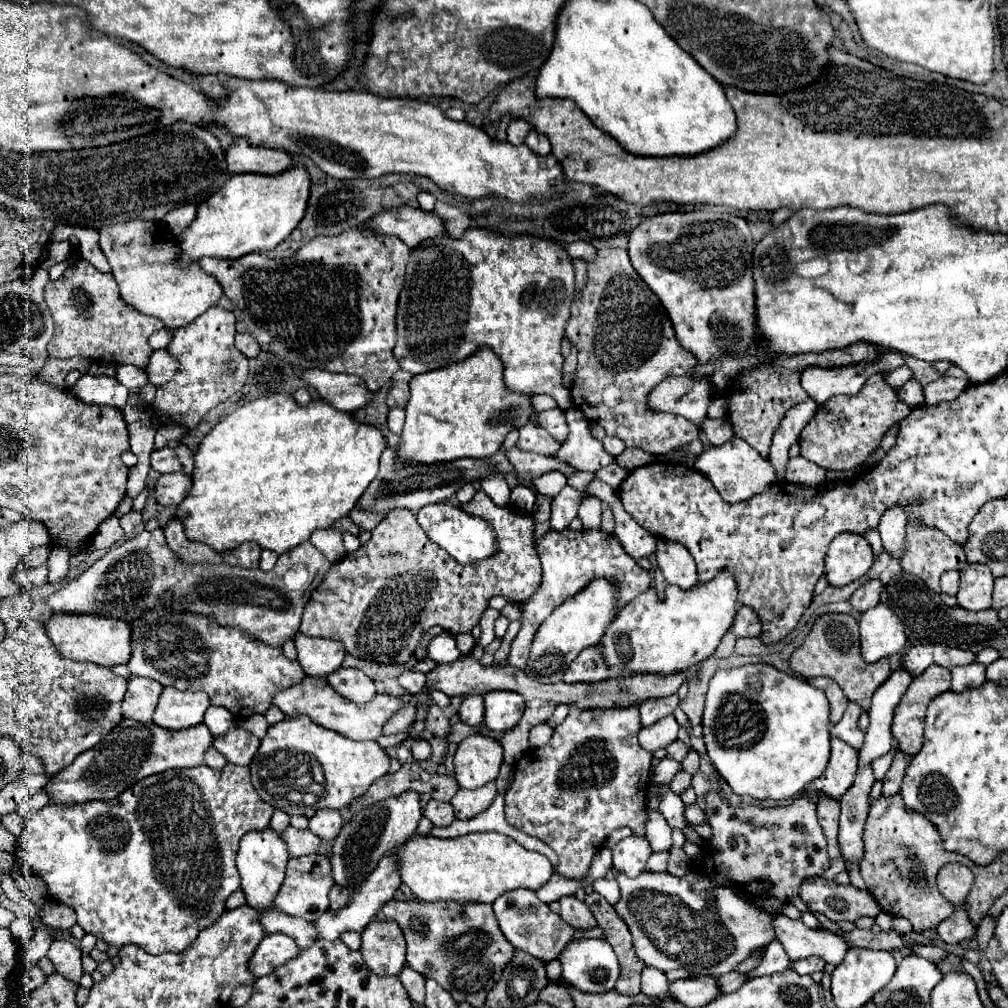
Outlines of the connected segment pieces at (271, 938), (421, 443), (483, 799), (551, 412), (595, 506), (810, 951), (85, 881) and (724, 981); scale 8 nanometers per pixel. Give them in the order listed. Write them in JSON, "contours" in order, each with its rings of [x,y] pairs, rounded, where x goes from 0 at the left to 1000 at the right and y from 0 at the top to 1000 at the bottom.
{"contours":[[[[267,927],[263,933],[255,938],[251,950],[247,952],[249,964],[257,968],[265,968],[265,964],[271,964],[277,960],[277,956],[283,956],[285,952],[291,952],[297,946],[297,938],[289,929],[283,927]]],[[[475,345],[471,351],[455,361],[447,361],[438,367],[428,367],[424,371],[414,371],[406,377],[408,395],[404,399],[404,417],[396,438],[396,462],[404,460],[428,460],[445,458],[453,454],[487,454],[499,440],[507,427],[519,425],[519,421],[529,415],[529,393],[519,393],[517,389],[507,389],[499,381],[499,359],[487,345]]],[[[491,776],[481,778],[475,784],[459,784],[459,782],[455,782],[453,788],[447,792],[447,800],[451,804],[451,812],[465,813],[465,812],[477,808],[483,800],[487,800],[491,788],[493,788]]],[[[552,404],[534,410],[533,417],[537,425],[541,425],[547,433],[551,433],[551,437],[562,438],[564,433],[564,425],[562,421],[561,409],[556,405]]],[[[584,492],[576,504],[574,504],[574,510],[572,514],[578,518],[578,524],[582,526],[592,526],[594,520],[596,520],[596,498],[588,492]]],[[[769,907],[765,913],[765,919],[767,919],[769,931],[777,937],[785,952],[814,948],[816,952],[820,952],[820,956],[830,958],[836,952],[838,944],[842,942],[832,929],[824,925],[801,921],[795,913],[785,913],[777,907]]],[[[225,758],[219,764],[211,764],[201,760],[193,762],[176,762],[176,764],[164,764],[162,768],[146,770],[140,776],[134,776],[126,784],[122,784],[112,794],[90,794],[90,796],[74,796],[74,798],[53,798],[49,796],[39,806],[23,813],[23,825],[19,829],[19,847],[27,855],[27,859],[47,877],[51,891],[55,891],[61,897],[66,897],[76,907],[76,917],[84,925],[92,925],[96,931],[102,931],[106,937],[112,938],[124,938],[124,937],[136,937],[148,946],[162,946],[162,944],[182,944],[197,927],[197,923],[209,919],[223,903],[223,893],[239,881],[239,871],[233,859],[233,849],[237,841],[237,833],[247,823],[261,823],[265,821],[267,813],[271,810],[271,800],[261,796],[257,788],[253,786],[247,762]]],[[[725,964],[725,966],[721,966],[721,968],[713,968],[711,970],[711,974],[713,974],[713,978],[715,978],[715,982],[717,984],[729,984],[729,982],[733,982],[737,976],[741,976],[745,970],[741,968],[741,966],[735,966],[735,964]]]]}

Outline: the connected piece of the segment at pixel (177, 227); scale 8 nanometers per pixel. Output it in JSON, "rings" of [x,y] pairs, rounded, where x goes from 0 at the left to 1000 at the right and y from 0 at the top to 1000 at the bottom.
{"rings":[[[188,202],[188,204],[180,204],[180,206],[174,206],[174,208],[166,210],[162,220],[168,224],[168,228],[174,234],[178,234],[193,218],[193,212],[195,212],[195,204]]]}

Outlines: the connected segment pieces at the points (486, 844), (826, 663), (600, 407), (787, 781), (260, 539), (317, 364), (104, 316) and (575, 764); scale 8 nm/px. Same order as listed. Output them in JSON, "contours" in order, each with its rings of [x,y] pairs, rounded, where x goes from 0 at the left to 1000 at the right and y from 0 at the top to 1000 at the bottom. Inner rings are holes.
{"contours":[[[[479,825],[479,827],[461,827],[455,831],[432,831],[432,829],[418,829],[408,827],[398,841],[390,843],[390,849],[394,853],[394,865],[400,877],[408,881],[412,891],[416,893],[453,893],[453,895],[489,895],[499,885],[511,883],[511,881],[525,881],[533,883],[537,877],[541,877],[547,867],[549,859],[543,849],[521,843],[515,835],[511,835],[507,829],[493,827],[493,825]]],[[[814,609],[805,627],[799,631],[797,639],[785,649],[783,661],[789,669],[797,671],[799,675],[811,673],[811,671],[822,671],[826,673],[838,690],[850,698],[854,698],[858,704],[862,704],[866,687],[880,675],[884,669],[882,655],[870,655],[868,659],[860,659],[852,647],[852,615],[844,609]]],[[[596,246],[594,258],[590,262],[584,262],[582,284],[576,292],[570,292],[570,300],[566,304],[563,335],[570,341],[574,357],[570,377],[566,383],[568,401],[586,419],[598,423],[602,433],[616,435],[620,442],[636,444],[648,452],[660,452],[668,444],[684,440],[693,433],[693,425],[684,417],[678,417],[678,413],[650,409],[648,405],[642,405],[642,393],[650,383],[654,383],[662,373],[686,371],[693,363],[693,357],[689,357],[689,353],[678,347],[678,343],[672,339],[668,321],[660,306],[630,270],[620,246]]],[[[763,659],[713,665],[703,677],[697,736],[715,772],[733,790],[779,794],[816,768],[822,756],[822,696],[813,683]]],[[[261,393],[257,397],[251,397],[251,399],[235,405],[227,413],[223,413],[223,417],[215,419],[213,425],[201,435],[201,438],[197,440],[197,446],[193,448],[191,486],[188,488],[186,496],[182,496],[182,500],[178,500],[174,512],[182,518],[184,530],[188,532],[188,536],[207,540],[213,548],[229,546],[229,544],[235,544],[239,538],[251,536],[259,544],[271,546],[273,550],[283,550],[289,544],[297,542],[299,538],[307,536],[307,532],[309,532],[311,526],[324,524],[328,518],[332,518],[332,516],[336,516],[336,514],[340,514],[340,512],[346,510],[346,506],[354,500],[356,492],[364,486],[364,482],[368,480],[368,476],[374,472],[374,468],[376,468],[376,452],[378,452],[378,448],[384,442],[386,442],[384,435],[378,431],[378,427],[374,423],[360,421],[360,419],[352,417],[350,411],[336,409],[336,407],[328,405],[328,401],[324,401],[324,397],[316,397],[314,395],[314,397],[309,397],[305,403],[297,403],[291,393]]],[[[346,226],[336,234],[324,236],[324,234],[314,234],[309,240],[301,242],[299,248],[285,258],[269,258],[261,252],[245,252],[237,258],[217,258],[217,256],[201,256],[197,258],[197,264],[213,274],[217,278],[217,282],[221,284],[223,294],[229,298],[231,302],[231,310],[235,315],[235,327],[237,329],[249,329],[255,339],[259,341],[261,347],[269,347],[271,351],[275,351],[277,355],[281,355],[287,361],[299,363],[299,365],[316,365],[316,367],[324,367],[324,369],[342,369],[342,371],[352,371],[358,373],[364,379],[364,385],[368,389],[374,389],[376,385],[380,385],[382,379],[386,379],[386,375],[390,373],[390,369],[396,367],[396,361],[390,353],[390,343],[392,343],[392,308],[394,308],[394,296],[402,278],[402,262],[404,262],[404,254],[406,254],[406,246],[400,242],[400,238],[396,238],[394,234],[364,234],[364,226]]],[[[76,262],[66,266],[61,276],[55,280],[51,278],[45,284],[45,300],[55,315],[55,331],[47,343],[49,353],[55,355],[88,355],[90,359],[112,359],[118,361],[132,361],[144,365],[150,353],[148,333],[162,325],[162,319],[152,313],[144,313],[122,300],[118,286],[114,282],[112,272],[90,268],[86,262]],[[80,272],[76,278],[80,284],[72,284],[70,274]]],[[[564,700],[563,712],[549,724],[549,732],[511,758],[509,778],[501,786],[503,817],[535,831],[553,847],[555,857],[551,859],[551,867],[578,875],[588,849],[608,823],[624,819],[632,829],[640,827],[640,792],[648,750],[634,740],[634,724],[634,702],[602,702],[602,706],[598,702],[584,702],[582,706],[574,706],[574,702]]]]}

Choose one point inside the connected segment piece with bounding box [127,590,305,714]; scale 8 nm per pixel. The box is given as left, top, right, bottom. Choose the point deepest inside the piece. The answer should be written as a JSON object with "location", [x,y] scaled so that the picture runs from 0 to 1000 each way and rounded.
{"location":[185,645]}

